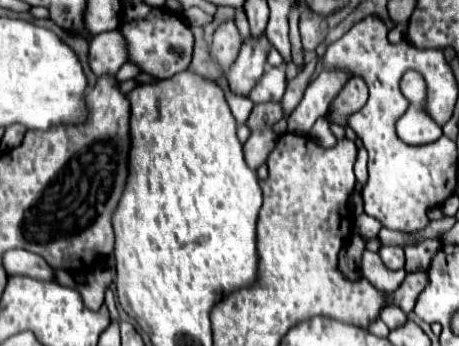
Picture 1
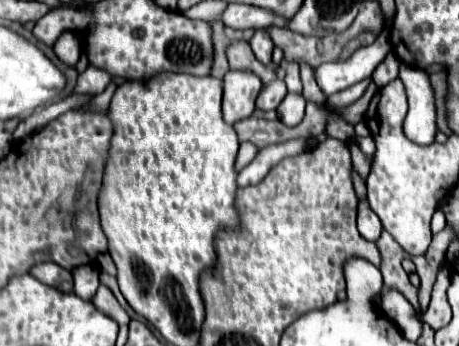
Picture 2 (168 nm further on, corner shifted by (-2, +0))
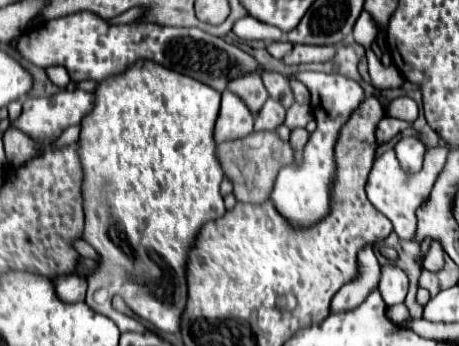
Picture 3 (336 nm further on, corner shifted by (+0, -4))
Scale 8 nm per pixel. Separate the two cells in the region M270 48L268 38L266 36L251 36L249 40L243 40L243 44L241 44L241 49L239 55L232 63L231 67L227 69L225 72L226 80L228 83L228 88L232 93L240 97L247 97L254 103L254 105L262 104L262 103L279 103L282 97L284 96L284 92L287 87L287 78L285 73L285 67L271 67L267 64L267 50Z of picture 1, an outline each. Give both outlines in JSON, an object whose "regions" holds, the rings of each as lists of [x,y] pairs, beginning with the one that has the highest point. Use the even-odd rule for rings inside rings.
{"regions":[[[[251,36],[249,40],[243,40],[239,55],[232,63],[231,67],[225,72],[228,88],[232,93],[240,97],[247,97],[251,89],[258,83],[265,72],[265,65],[267,64],[267,50],[270,48],[268,38],[266,36]]],[[[265,65],[265,72],[247,96],[254,105],[279,103],[287,87],[285,67]]]]}

